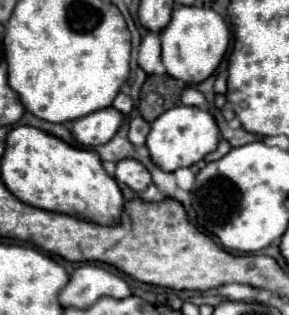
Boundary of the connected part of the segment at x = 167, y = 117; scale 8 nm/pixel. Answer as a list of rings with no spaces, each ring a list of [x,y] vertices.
[[[177,105],[159,115],[151,123],[151,131],[147,135],[147,149],[151,155],[151,161],[163,169],[163,171],[175,171],[181,167],[191,167],[193,163],[201,161],[207,153],[215,151],[219,143],[219,129],[211,113],[199,109],[199,107],[187,107]]]

